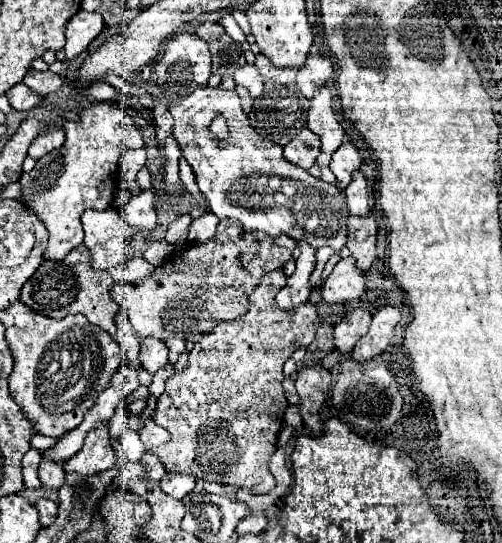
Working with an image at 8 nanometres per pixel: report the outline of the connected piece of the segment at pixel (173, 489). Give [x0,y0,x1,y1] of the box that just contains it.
[159,473,195,499]

